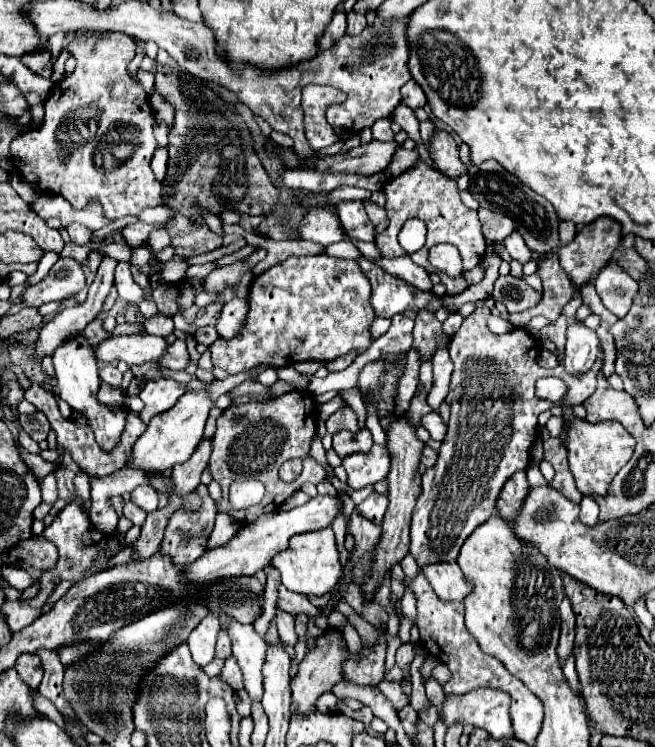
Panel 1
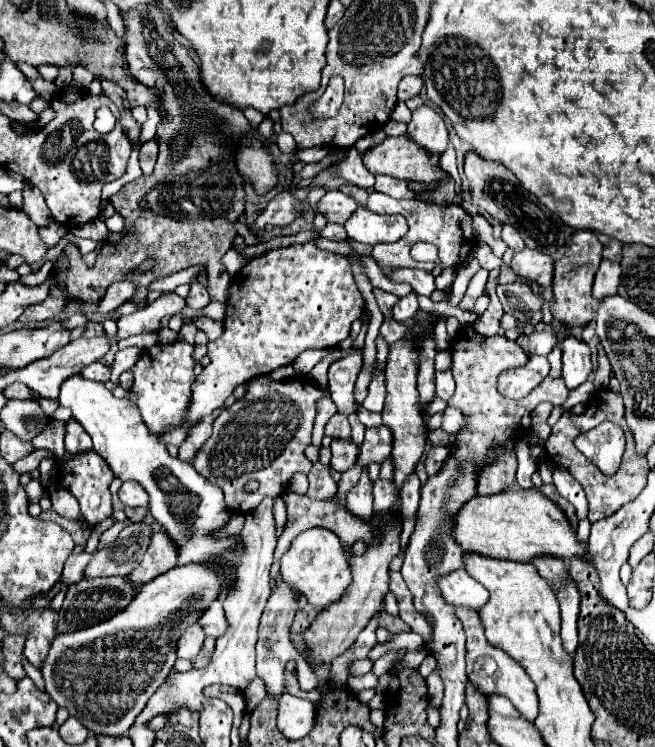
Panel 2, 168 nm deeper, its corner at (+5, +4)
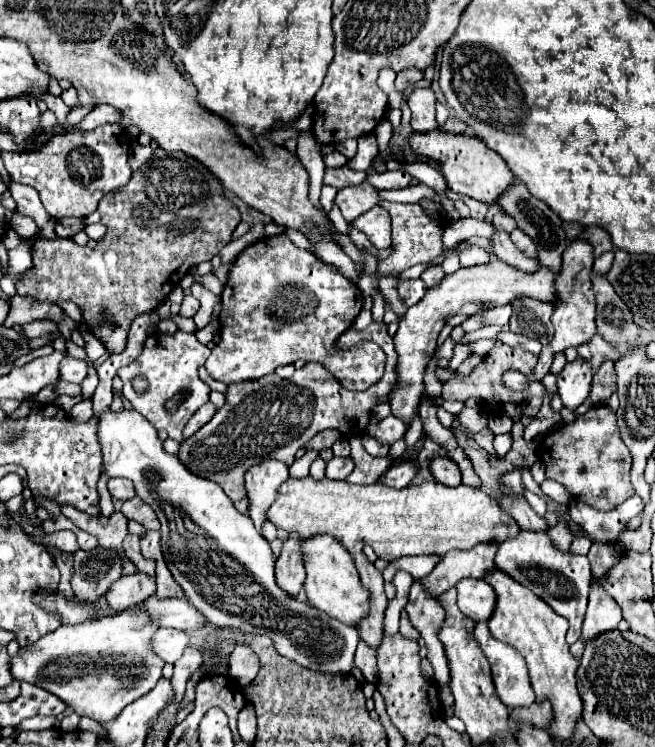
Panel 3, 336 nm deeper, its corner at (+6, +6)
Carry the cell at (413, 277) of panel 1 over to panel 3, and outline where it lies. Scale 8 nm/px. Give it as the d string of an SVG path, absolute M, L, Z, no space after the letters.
M430 266L430 268L426 268L426 270L422 272L422 276L420 276L420 280L422 280L426 286L436 286L442 278L444 278L444 272L442 272L440 266Z

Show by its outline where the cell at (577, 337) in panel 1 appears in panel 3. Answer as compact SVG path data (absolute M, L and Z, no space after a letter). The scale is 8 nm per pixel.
M576 358L574 362L566 362L562 372L558 374L558 396L564 406L576 410L590 394L592 368L588 360Z

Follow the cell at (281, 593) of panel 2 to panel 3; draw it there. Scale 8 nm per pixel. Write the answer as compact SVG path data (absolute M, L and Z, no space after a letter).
M290 534L288 542L282 546L282 554L276 560L276 584L288 594L288 596L298 596L304 584L304 566L300 558L300 542L296 534Z

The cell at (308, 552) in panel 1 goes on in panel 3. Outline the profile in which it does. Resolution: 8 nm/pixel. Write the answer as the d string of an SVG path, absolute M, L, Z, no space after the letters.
M316 534L314 538L304 540L304 568L306 568L306 582L304 590L308 596L308 602L326 612L328 616L348 624L356 626L366 614L368 614L368 592L362 588L356 566L348 550L336 538L328 534Z

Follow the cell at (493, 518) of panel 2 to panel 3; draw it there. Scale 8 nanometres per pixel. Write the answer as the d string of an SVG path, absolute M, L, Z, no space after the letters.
M288 478L280 486L274 504L268 508L268 520L288 534L300 534L300 540L314 534L332 534L352 554L360 582L370 592L370 610L368 618L360 622L360 638L372 648L382 642L382 618L388 600L384 594L382 572L366 560L362 552L364 546L370 546L378 558L396 560L412 554L444 556L450 550L472 550L476 544L488 542L498 546L504 538L520 534L516 520L482 490L462 484L450 488L440 482L422 482L394 490L380 482L370 486L354 486L330 478Z

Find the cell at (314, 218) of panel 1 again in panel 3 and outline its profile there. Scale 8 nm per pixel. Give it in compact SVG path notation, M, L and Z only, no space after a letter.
M362 182L360 186L350 186L344 188L336 194L334 204L340 208L342 216L352 222L354 218L358 218L360 214L364 214L366 210L370 210L372 206L376 206L380 202L376 188L372 188L368 182Z

